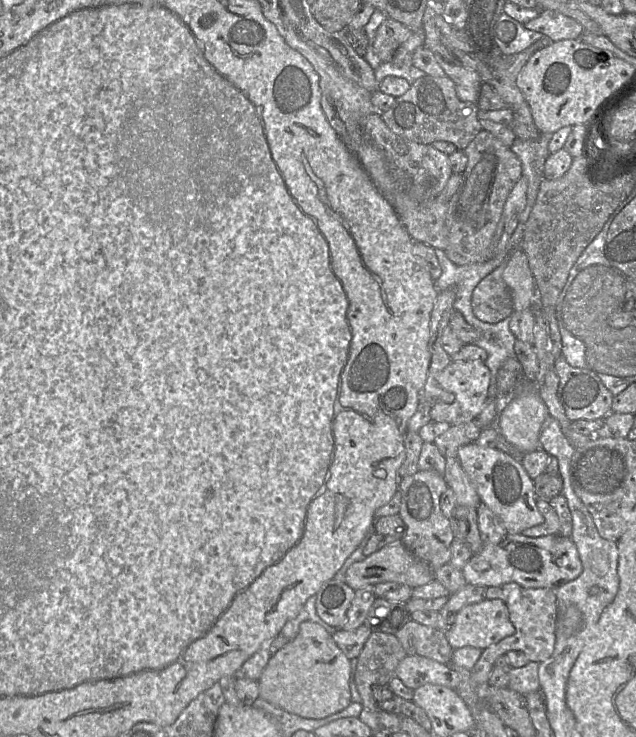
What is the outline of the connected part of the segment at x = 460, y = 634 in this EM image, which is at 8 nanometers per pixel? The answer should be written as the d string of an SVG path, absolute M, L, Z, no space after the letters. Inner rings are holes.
M484 599L463 607L445 635L454 650L463 647L484 650L514 632L506 603L500 599Z

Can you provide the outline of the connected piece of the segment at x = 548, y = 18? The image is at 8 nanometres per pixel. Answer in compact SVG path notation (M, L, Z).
M539 9L537 17L523 25L541 33L552 42L575 40L584 32L582 25L576 20L549 9Z

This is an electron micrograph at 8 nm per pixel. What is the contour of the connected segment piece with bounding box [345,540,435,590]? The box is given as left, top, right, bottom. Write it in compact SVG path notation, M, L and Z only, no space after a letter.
M396 540L379 551L365 557L361 561L353 563L346 572L345 583L353 590L383 582L396 582L400 585L416 588L426 585L434 579L434 570L410 552L401 540Z

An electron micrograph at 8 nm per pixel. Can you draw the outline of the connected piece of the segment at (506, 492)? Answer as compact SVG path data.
M470 443L461 446L457 460L466 472L472 486L484 503L503 522L508 534L522 534L525 529L540 525L544 517L537 508L533 479L515 458L498 448L486 448Z

